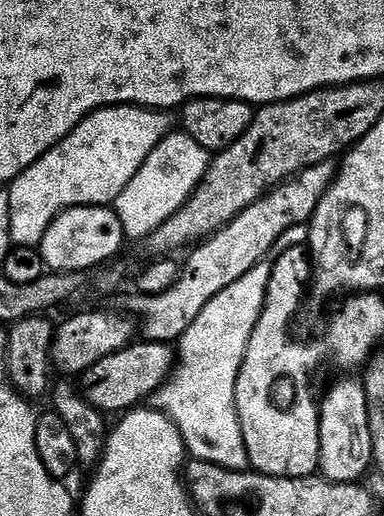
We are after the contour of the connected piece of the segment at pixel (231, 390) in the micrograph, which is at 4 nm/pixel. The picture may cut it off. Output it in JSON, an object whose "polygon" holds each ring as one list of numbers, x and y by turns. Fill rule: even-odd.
{"polygon":[[270,262,258,263,241,281,221,289,201,309,201,317,178,340,177,362,170,379,153,396,154,410,175,422,187,444,188,456,230,471,246,471,249,467,245,437,235,408,235,390,251,334,263,312,271,268]]}

